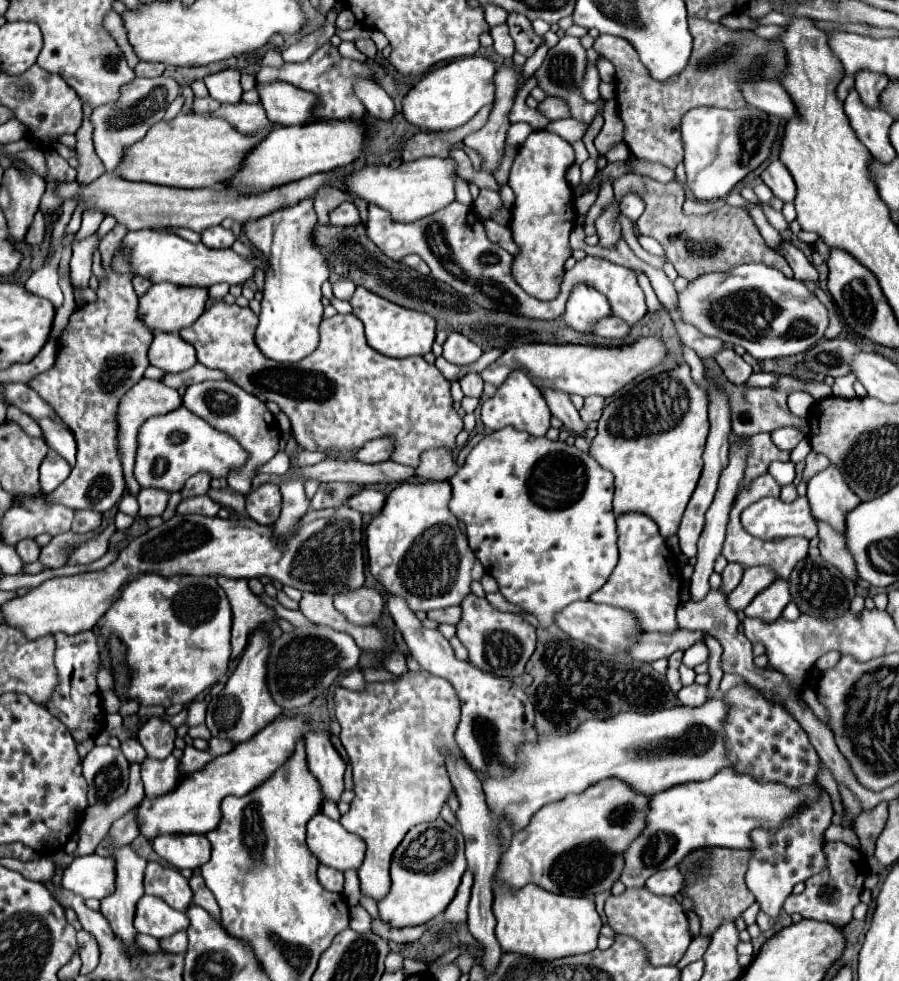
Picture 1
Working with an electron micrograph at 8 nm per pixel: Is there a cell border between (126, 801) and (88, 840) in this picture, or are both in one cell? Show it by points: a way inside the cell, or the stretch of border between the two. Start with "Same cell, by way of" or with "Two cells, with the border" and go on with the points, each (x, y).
Same cell, by way of (83, 834)

